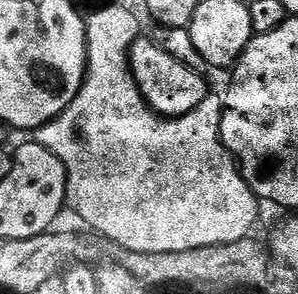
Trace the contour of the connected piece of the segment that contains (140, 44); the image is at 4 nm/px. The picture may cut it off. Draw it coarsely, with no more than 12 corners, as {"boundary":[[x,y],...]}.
{"boundary":[[138,37],[129,67],[143,100],[178,118],[210,97],[206,75]]}

